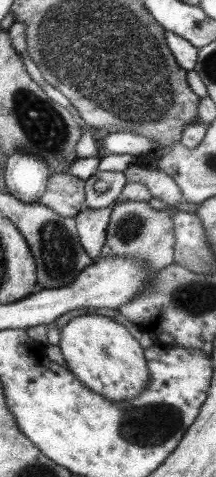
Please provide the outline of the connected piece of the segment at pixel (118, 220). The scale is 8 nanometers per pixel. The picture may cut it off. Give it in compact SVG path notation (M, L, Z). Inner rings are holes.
M122 201L119 203L114 203L112 205L109 221L107 222L106 229L106 240L102 250L100 251L99 257L101 256L122 256L122 255L132 255L141 261L144 261L146 266L146 271L156 271L169 266L173 262L173 246L175 243L174 229L173 229L173 218L171 214L164 211L154 210L148 201L136 202L136 201Z

